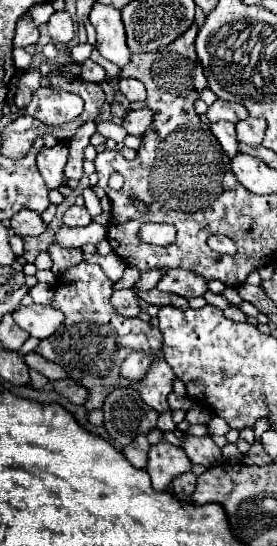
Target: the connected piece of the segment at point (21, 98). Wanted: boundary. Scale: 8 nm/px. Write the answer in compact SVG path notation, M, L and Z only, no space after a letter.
M30 69L24 72L18 80L18 90L16 90L16 106L24 108L27 106L34 94L40 87L50 85L49 79L41 75L40 71Z

